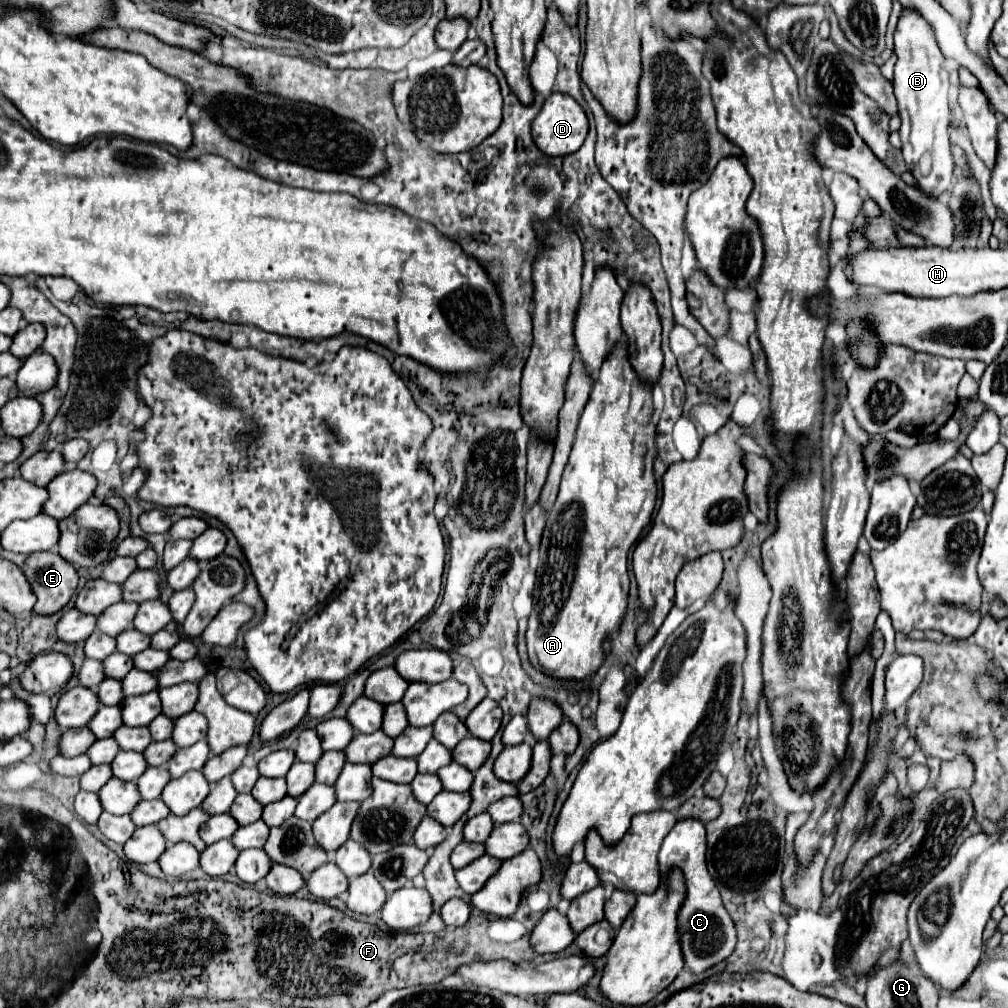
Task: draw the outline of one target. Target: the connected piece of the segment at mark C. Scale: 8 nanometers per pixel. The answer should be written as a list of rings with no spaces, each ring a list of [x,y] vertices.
[[[686,818],[678,820],[672,832],[664,838],[660,854],[660,876],[666,880],[666,874],[672,868],[678,868],[686,882],[686,898],[678,910],[678,940],[682,946],[682,956],[686,970],[692,974],[706,972],[708,968],[724,962],[736,948],[736,928],[728,910],[722,904],[720,892],[712,882],[706,866],[706,830],[700,820]]]

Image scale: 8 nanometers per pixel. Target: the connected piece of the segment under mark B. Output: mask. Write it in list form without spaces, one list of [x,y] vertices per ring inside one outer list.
[[[906,8],[898,20],[894,34],[894,50],[898,56],[894,68],[894,94],[898,100],[898,114],[902,120],[900,140],[902,156],[908,172],[916,178],[916,188],[930,198],[940,198],[948,192],[952,180],[952,150],[950,150],[950,112],[948,112],[948,68],[940,52],[932,26],[912,8]]]

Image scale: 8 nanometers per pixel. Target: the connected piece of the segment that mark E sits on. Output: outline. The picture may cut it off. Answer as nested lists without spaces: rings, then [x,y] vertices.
[[[34,552],[26,558],[24,576],[36,594],[34,614],[54,614],[68,604],[76,586],[78,574],[70,562],[58,552]]]

